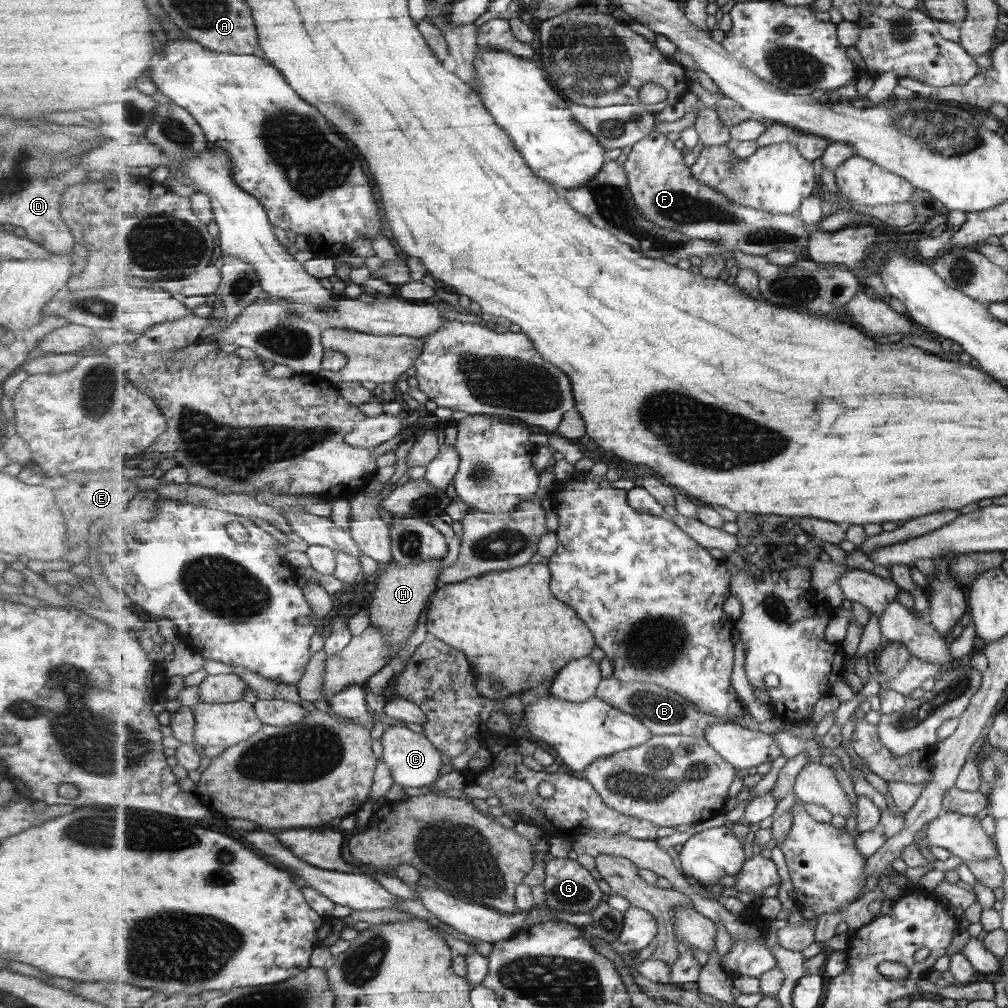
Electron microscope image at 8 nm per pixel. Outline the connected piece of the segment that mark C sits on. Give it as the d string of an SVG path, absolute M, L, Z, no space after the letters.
M399 724L386 729L380 739L383 745L381 760L388 766L393 782L405 786L412 792L420 792L433 785L435 780L441 776L443 752L423 732L418 734L405 726L399 726Z

